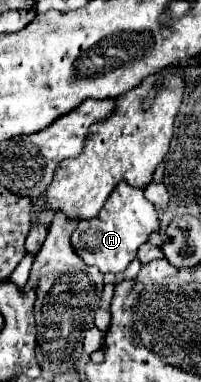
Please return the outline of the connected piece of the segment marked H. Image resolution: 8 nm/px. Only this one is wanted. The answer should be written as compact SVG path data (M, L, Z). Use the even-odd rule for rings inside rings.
M117 183L99 215L89 221L79 221L71 235L71 245L87 265L101 269L101 273L123 273L135 259L139 245L149 239L149 233L159 229L157 209L145 199L143 193L143 189Z

